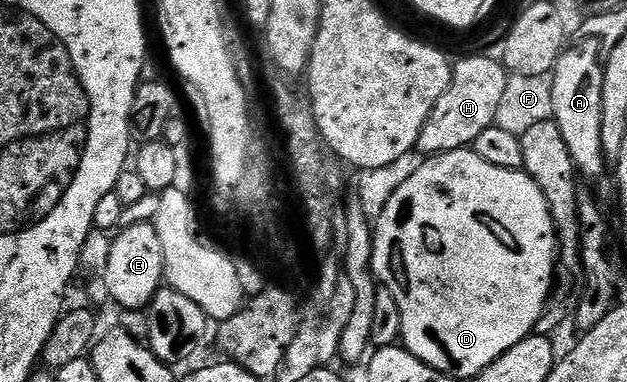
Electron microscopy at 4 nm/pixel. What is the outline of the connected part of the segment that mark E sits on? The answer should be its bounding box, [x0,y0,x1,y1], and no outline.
[102,223,164,309]

